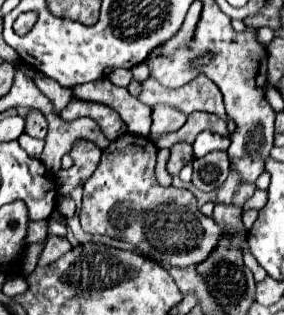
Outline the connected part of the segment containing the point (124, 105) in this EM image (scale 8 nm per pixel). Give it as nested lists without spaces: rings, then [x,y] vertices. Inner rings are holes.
[[[98,79],[94,83],[85,83],[74,89],[76,99],[86,99],[112,107],[128,127],[128,133],[144,135],[150,133],[150,107],[140,103],[128,93],[128,89],[112,85],[108,79]]]

